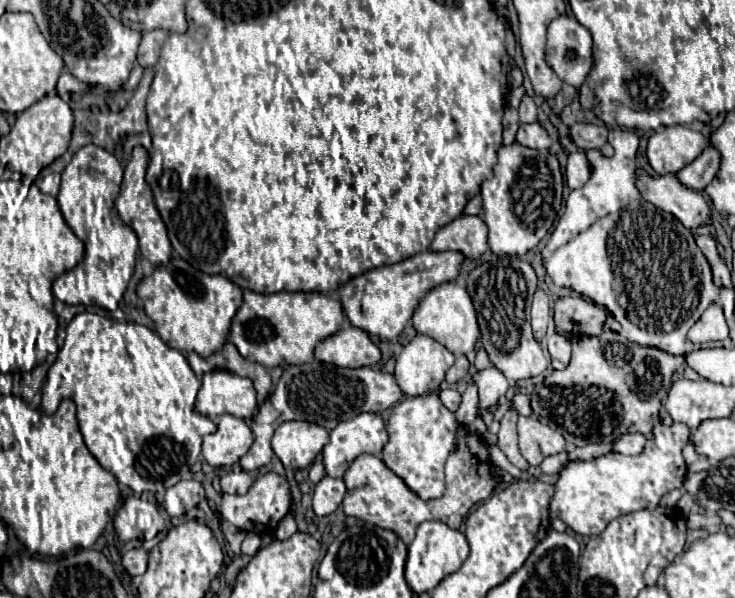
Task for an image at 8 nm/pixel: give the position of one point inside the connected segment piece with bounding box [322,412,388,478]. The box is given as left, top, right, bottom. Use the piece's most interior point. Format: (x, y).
(367, 432)

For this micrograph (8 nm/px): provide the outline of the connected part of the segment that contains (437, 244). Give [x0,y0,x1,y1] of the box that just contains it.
[430,216,488,260]

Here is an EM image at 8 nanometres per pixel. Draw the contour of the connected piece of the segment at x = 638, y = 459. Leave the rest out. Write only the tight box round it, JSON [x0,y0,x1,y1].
[550,424,690,536]

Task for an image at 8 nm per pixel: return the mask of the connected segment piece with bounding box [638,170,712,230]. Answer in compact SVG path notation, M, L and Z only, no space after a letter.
M638 170L638 190L656 208L674 214L688 230L712 224L710 204L700 192L686 188L676 174L652 178Z

